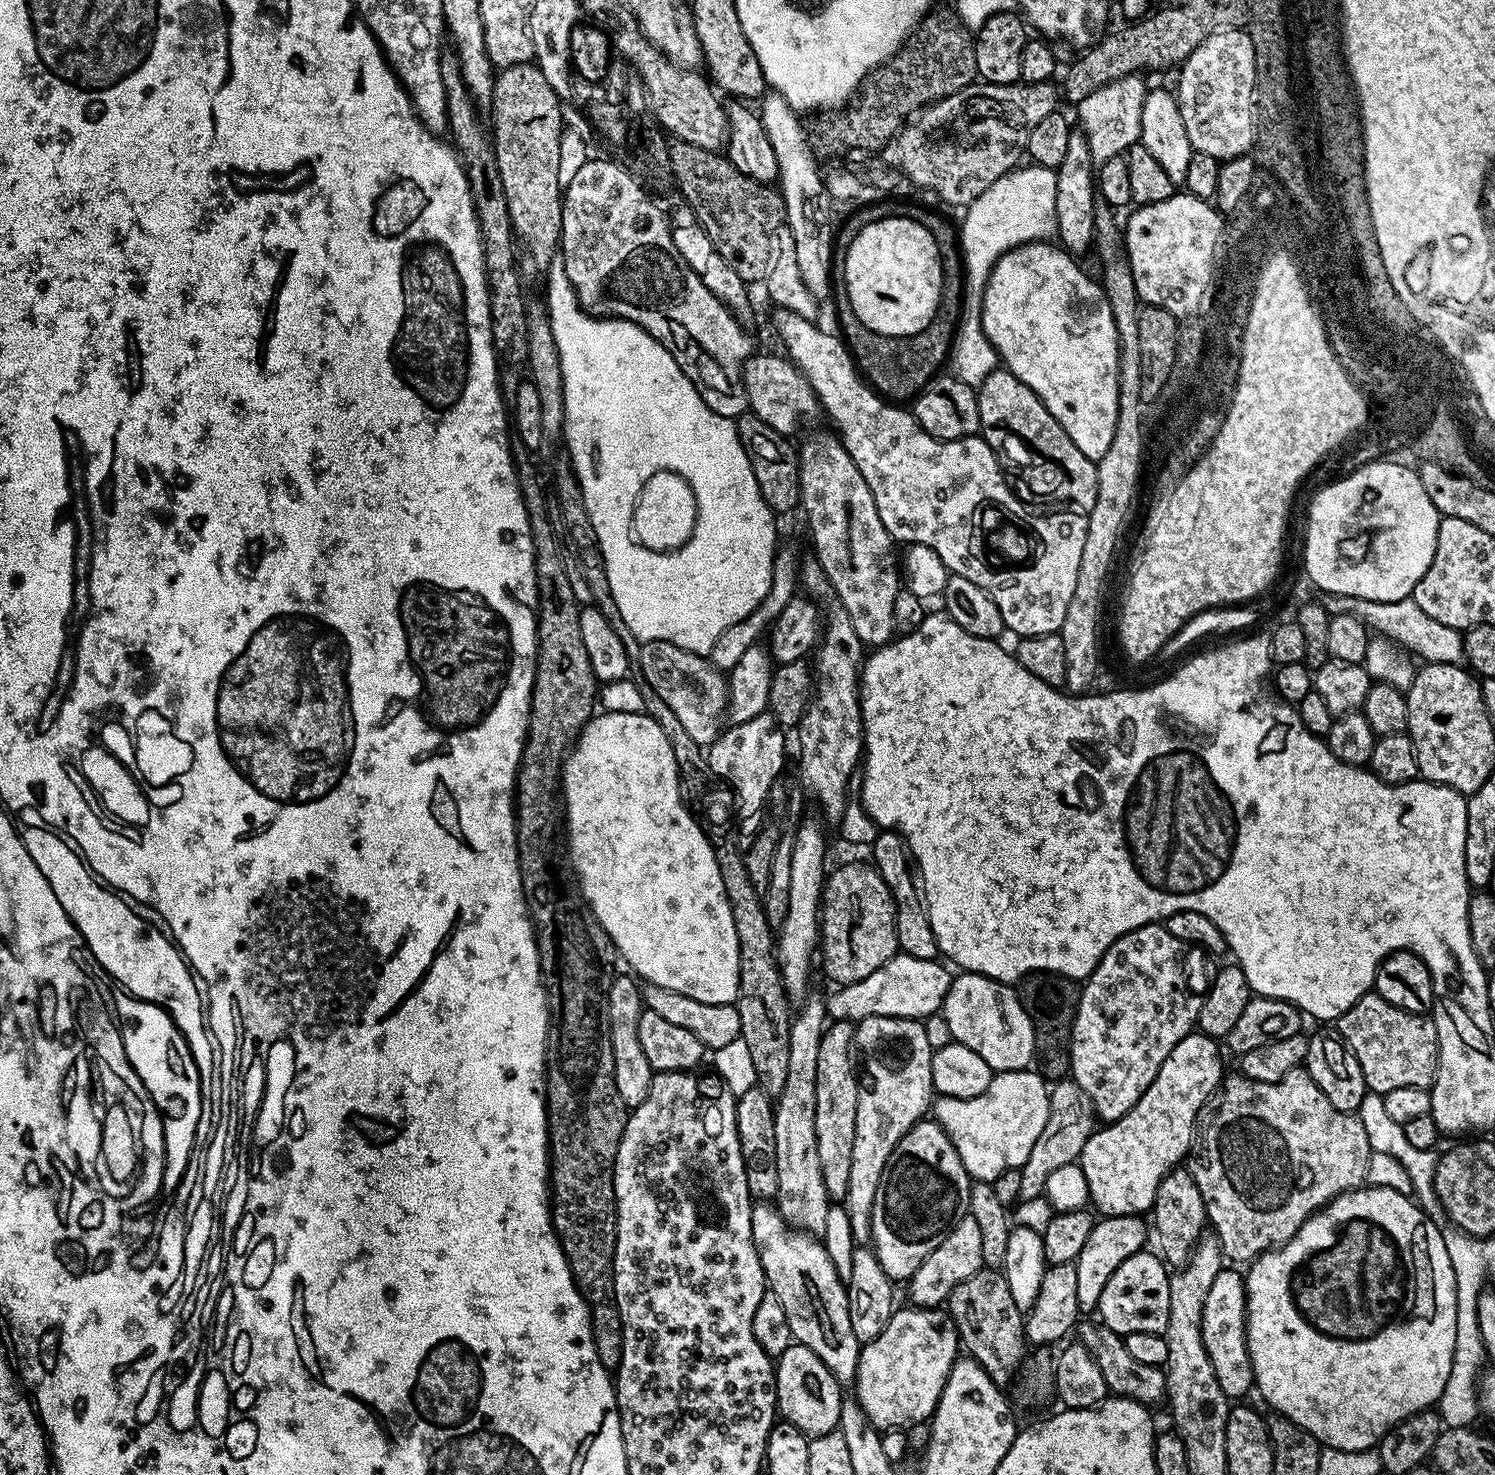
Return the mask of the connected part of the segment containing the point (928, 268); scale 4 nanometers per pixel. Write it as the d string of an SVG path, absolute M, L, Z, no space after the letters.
M899 214L872 219L850 242L846 290L854 314L869 333L916 336L926 330L944 294L944 271L930 230Z

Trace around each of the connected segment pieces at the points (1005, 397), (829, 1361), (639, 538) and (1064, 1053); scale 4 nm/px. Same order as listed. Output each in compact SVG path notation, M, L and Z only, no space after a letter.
M998 366L993 372L986 374L984 381L978 385L976 401L980 419L979 435L992 447L992 453L999 460L1005 477L1021 501L1041 500L1044 504L1052 504L1048 506L1068 505L1071 511L1081 514L1094 510L1094 498L1098 498L1098 474L1095 463L1086 458L1086 454L1082 454L1078 446L1074 446L1070 434L1062 430L1054 414L1046 410L1046 406L1034 394L1034 390L1030 390L1030 386L1023 384L1007 368Z
M768 1202L753 1207L752 1237L767 1287L778 1294L786 1310L793 1341L814 1350L838 1383L851 1385L856 1378L862 1345L854 1338L854 1330L850 1327L845 1281L841 1280L838 1270L834 1270L834 1262L830 1262L830 1254L826 1254L823 1243L815 1235L791 1227Z
M656 468L640 484L642 496L638 511L628 516L628 540L640 552L651 550L652 556L676 556L676 552L684 552L696 540L696 528L700 528L700 488L688 488L684 472L676 472L676 468Z
M1032 972L1023 977L1018 984L1018 995L1020 1004L1026 1010L1030 1018L1030 1026L1034 1030L1034 1042L1036 1043L1036 1052L1038 1053L1038 1072L1048 1082L1059 1082L1069 1075L1070 1056L1069 1048L1072 1038L1072 1023L1078 1010L1080 1001L1081 985L1068 976L1060 976L1057 972Z

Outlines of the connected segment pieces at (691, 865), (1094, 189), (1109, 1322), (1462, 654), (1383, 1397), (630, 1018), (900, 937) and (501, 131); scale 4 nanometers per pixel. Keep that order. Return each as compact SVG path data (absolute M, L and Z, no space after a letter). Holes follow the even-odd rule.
M601 711L599 714L593 715L592 719L588 721L588 725L580 732L579 738L577 738L575 744L572 746L572 751L564 758L564 766L560 774L560 787L562 789L562 812L566 817L566 832L568 828L568 856L572 859L572 868L576 871L577 878L580 879L579 895L582 897L584 903L592 909L592 913L594 913L596 920L602 926L602 930L606 930L606 934L611 938L612 947L616 949L619 959L623 963L625 960L633 968L631 971L641 981L653 984L659 988L674 990L678 994L686 994L686 998L698 998L698 1002L735 1004L736 996L740 993L738 990L738 934L734 930L734 918L730 915L730 902L722 890L722 874L718 874L718 862L714 858L714 850L710 846L706 834L702 834L702 830L698 826L696 819L688 813L687 803L680 799L680 770L674 762L674 750L670 750L670 742L666 738L666 734L662 734L662 726L658 726L658 722L654 722L654 718L650 718L644 712L639 712L638 714L618 714L617 712Z
M1074 130L1066 146L1066 155L1055 168L1056 197L1056 236L1064 251L1080 258L1087 248L1093 247L1096 238L1096 214L1098 211L1098 165L1090 154L1090 142L1086 142L1083 132ZM1061 240L1061 241L1060 241Z
M1141 1250L1126 1258L1126 1262L1122 1262L1122 1266L1110 1274L1110 1282L1106 1282L1100 1295L1099 1319L1121 1338L1135 1332L1163 1334L1170 1322L1170 1272L1155 1251L1148 1251Z
M1320 592L1318 603L1331 617L1338 614L1357 616L1373 633L1383 634L1393 644L1407 650L1413 657L1421 656L1421 661L1429 664L1463 665L1468 659L1461 629L1445 626L1444 623L1438 622L1438 618L1430 618L1430 614L1425 614L1422 606L1418 606L1418 602L1411 598L1398 602L1370 602L1346 594Z
M1361 1186L1354 1192L1343 1192L1341 1196L1335 1196L1329 1204L1324 1205L1319 1212L1313 1214L1294 1238L1290 1238L1285 1244L1271 1252L1263 1252L1262 1255L1251 1261L1249 1272L1246 1272L1246 1287L1248 1289L1248 1353L1252 1363L1252 1378L1255 1391L1260 1391L1260 1396L1272 1407L1273 1413L1289 1416L1298 1426L1302 1426L1314 1438L1319 1440L1321 1445L1338 1450L1350 1450L1351 1452L1366 1452L1375 1449L1380 1439L1389 1432L1395 1424L1402 1423L1419 1412L1429 1411L1439 1401L1442 1390L1446 1390L1446 1378L1450 1378L1450 1366L1454 1358L1454 1342L1456 1341L1456 1323L1458 1322L1458 1302L1456 1301L1456 1283L1454 1282L1454 1266L1450 1266L1450 1254L1446 1254L1446 1242L1441 1225L1434 1223L1424 1215L1423 1208L1416 1203L1411 1195L1404 1195L1398 1190Z
M616 974L612 977L608 995L608 1021L610 1022L610 1046L614 1054L614 1082L618 1086L618 1094L622 1102L631 1110L646 1102L654 1073L650 1062L646 1062L646 1054L638 1038L638 1018L646 1011L644 994L641 985L631 975L628 976Z
M895 830L877 831L870 845L870 851L872 851L871 863L878 870L882 882L886 882L886 886L892 891L896 903L896 943L899 951L906 955L913 955L914 958L936 960L938 956L936 939L930 926L928 910L924 907L913 869L910 867L910 856L906 851L903 836Z
M532 62L501 69L493 81L490 122L513 235L526 242L534 261L542 263L557 253L561 238L563 191L558 186L561 103Z

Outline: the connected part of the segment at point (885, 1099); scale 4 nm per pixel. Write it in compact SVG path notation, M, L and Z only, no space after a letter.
M876 1016L868 1017L865 1020L861 1020L854 1028L854 1044L860 1052L864 1055L864 1072L868 1075L868 1080L872 1085L861 1087L860 1097L858 1098L858 1118L856 1119L856 1125L854 1126L854 1158L850 1162L850 1186L846 1188L846 1194L844 1195L842 1206L850 1214L850 1234L854 1234L857 1245L864 1246L872 1239L872 1211L874 1210L874 1194L878 1194L878 1186L880 1185L880 1179L882 1178L882 1170L886 1170L886 1162L890 1158L890 1154L894 1150L894 1146L898 1146L898 1142L901 1138L908 1133L910 1129L916 1125L919 1120L925 1119L926 1113L929 1111L930 1105L934 1100L934 1089L931 1078L931 1058L934 1049L930 1046L930 1042L926 1042L926 1030L923 1023L919 1019L912 1019L910 1017L888 1017L888 1016Z

